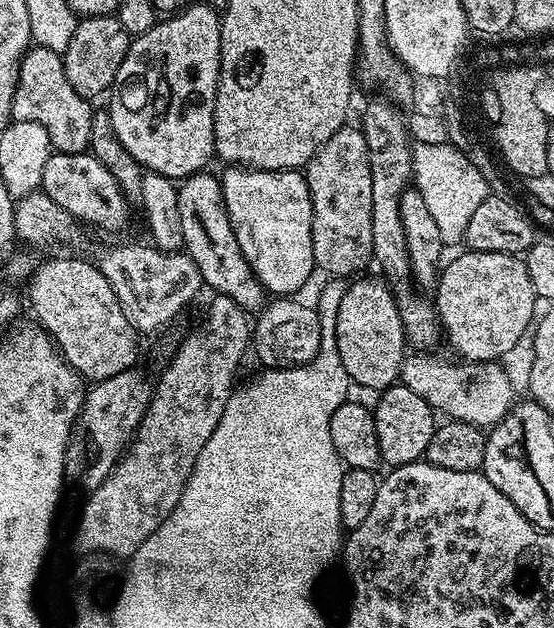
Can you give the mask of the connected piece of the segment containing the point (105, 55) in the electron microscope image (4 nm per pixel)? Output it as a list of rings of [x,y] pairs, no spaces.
[[[118,16],[84,17],[76,24],[73,39],[69,39],[69,47],[61,54],[65,75],[69,83],[73,83],[73,91],[88,99],[96,99],[108,92],[117,79],[117,71],[121,71],[121,63],[129,51],[132,34],[121,27]]]

